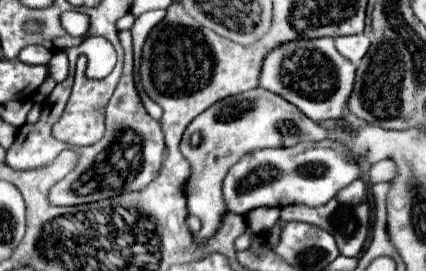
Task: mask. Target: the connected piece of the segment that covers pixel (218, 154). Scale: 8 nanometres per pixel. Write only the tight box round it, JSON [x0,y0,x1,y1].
[180,87,320,243]

